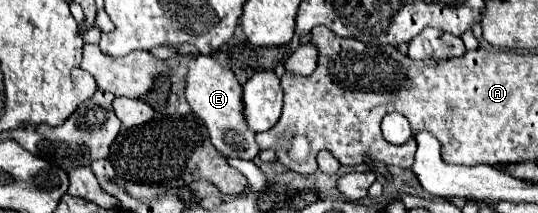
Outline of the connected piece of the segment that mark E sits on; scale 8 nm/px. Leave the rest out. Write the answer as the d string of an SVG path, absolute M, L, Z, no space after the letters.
M198 55L190 61L188 77L186 77L186 99L192 107L192 111L206 123L212 145L226 157L238 157L252 161L260 147L256 143L256 133L246 125L244 117L244 101L242 101L242 85L230 73L230 69L218 65L208 55Z

